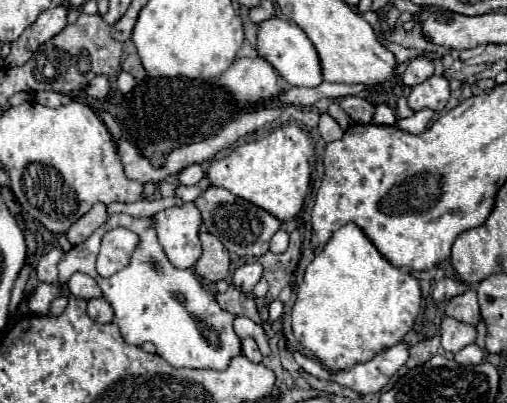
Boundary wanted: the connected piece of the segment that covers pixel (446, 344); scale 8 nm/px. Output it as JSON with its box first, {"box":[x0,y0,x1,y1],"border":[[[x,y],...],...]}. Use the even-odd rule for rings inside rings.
{"box":[441,318,477,352],"border":[[[445,318],[441,324],[441,346],[449,352],[459,352],[467,344],[473,344],[477,330],[469,324],[457,322],[455,318]]]}

